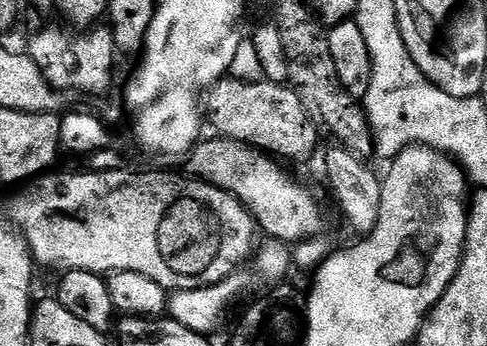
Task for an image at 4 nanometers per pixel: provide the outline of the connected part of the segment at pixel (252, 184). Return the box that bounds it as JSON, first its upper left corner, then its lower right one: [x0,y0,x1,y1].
[188,136,323,244]

